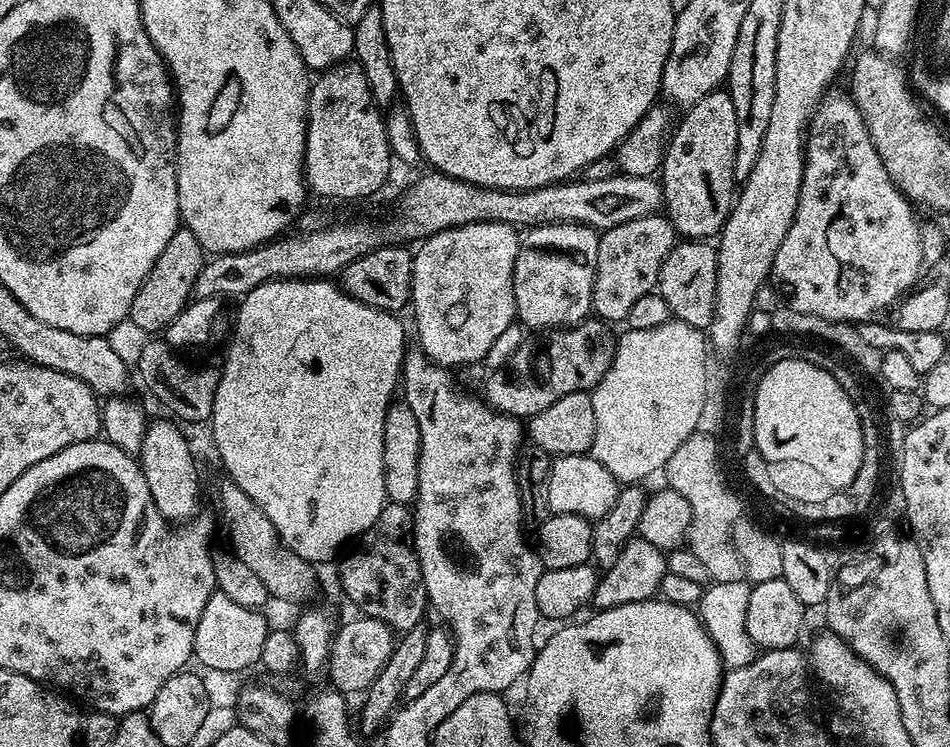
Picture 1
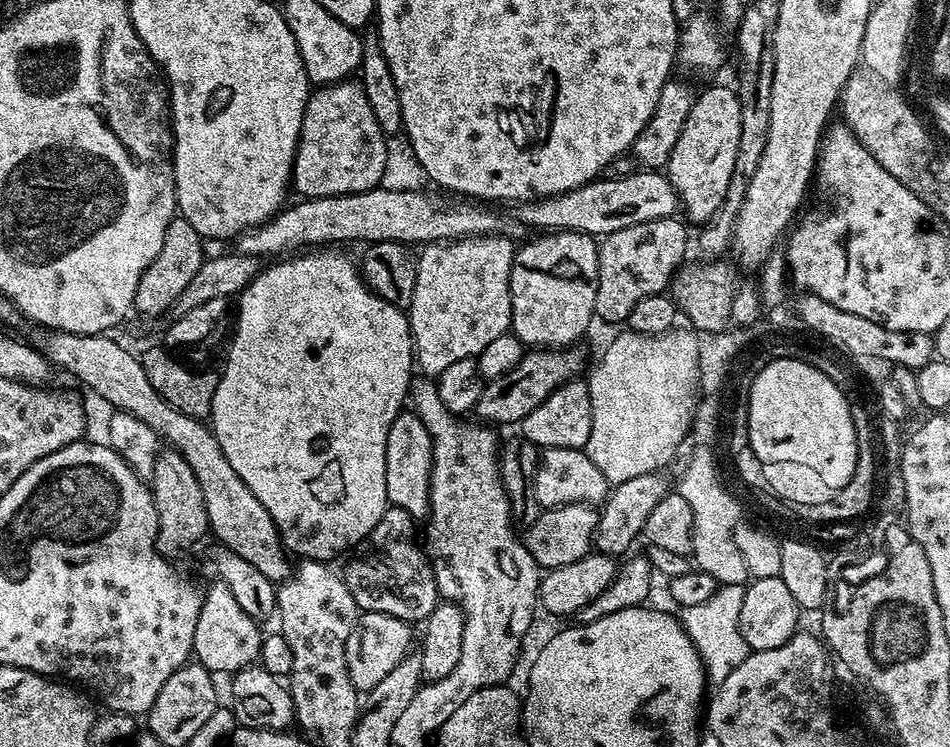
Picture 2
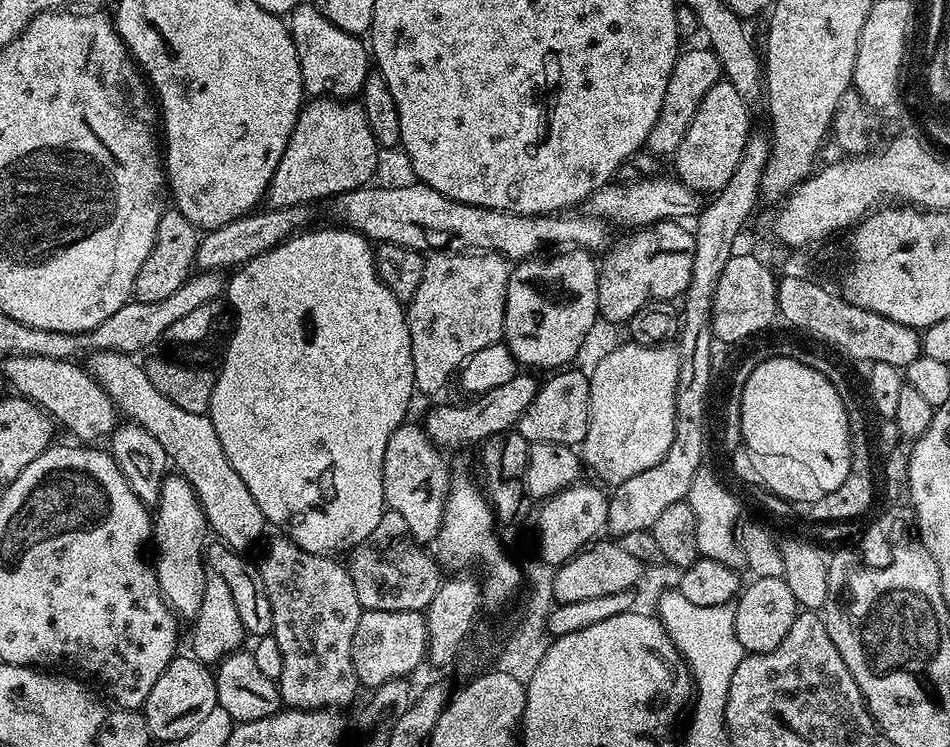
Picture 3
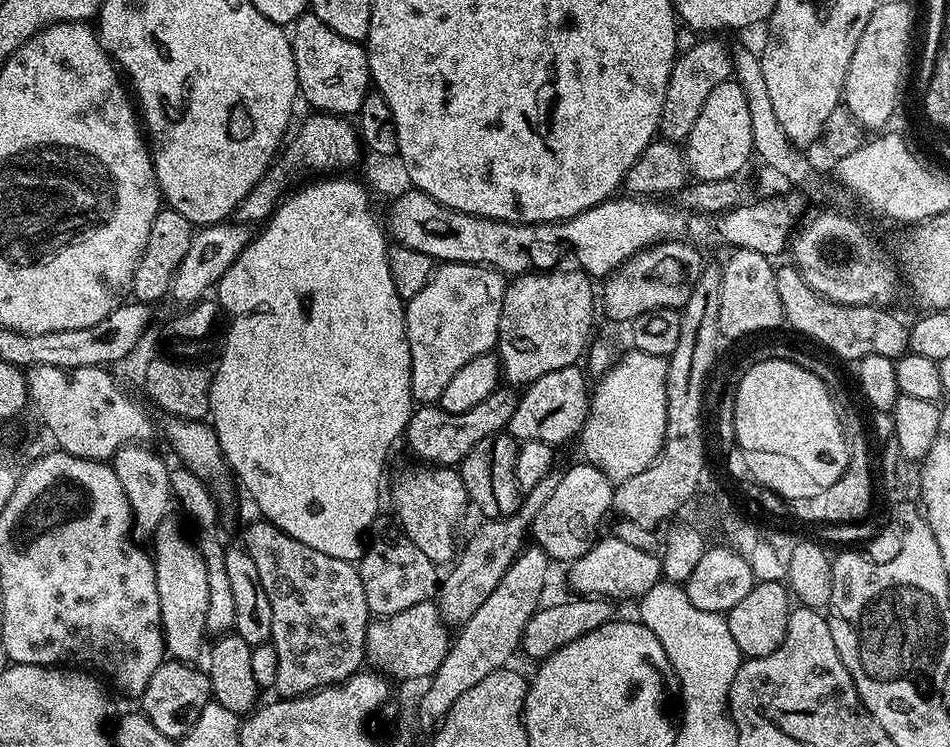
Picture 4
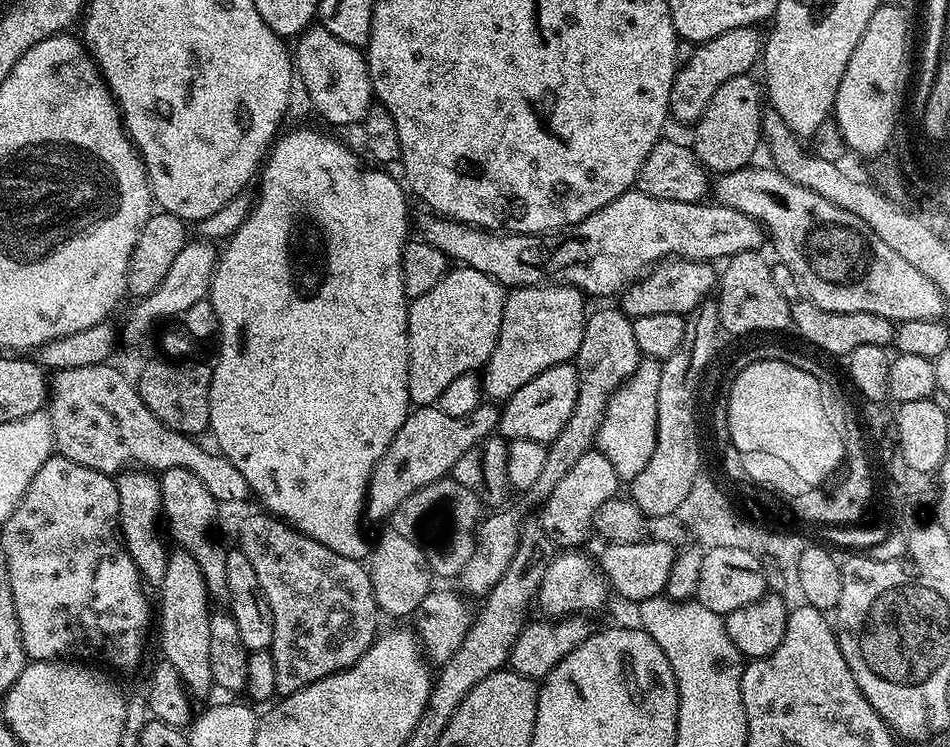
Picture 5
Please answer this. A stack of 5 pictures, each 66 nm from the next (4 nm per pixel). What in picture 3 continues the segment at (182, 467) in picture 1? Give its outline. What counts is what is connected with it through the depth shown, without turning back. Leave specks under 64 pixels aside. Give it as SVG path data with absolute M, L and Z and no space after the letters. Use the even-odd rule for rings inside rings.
M169 474L162 482L162 494L154 505L151 547L156 547L156 581L164 601L181 621L195 620L202 610L202 594L206 590L210 572L206 567L206 539L209 535L208 519L200 505L194 486L182 475Z

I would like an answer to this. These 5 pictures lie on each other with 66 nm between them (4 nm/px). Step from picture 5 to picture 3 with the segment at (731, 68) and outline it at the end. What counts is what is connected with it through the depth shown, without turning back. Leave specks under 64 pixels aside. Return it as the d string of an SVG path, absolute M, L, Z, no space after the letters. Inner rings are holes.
M708 46L681 51L674 62L674 70L670 82L666 86L666 98L662 98L662 110L658 122L654 122L654 130L648 135L647 151L657 158L672 158L683 142L686 130L694 119L694 114L706 95L706 90L714 86L722 78L718 57Z

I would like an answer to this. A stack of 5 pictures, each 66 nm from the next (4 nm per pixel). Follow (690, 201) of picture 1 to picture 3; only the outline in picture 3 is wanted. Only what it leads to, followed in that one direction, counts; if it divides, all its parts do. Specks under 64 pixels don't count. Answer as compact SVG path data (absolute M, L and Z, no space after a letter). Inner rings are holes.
M721 78L717 84L710 86L689 129L686 130L683 142L672 158L677 179L701 194L715 194L723 189L751 135L749 112L749 105L734 90L728 79Z

